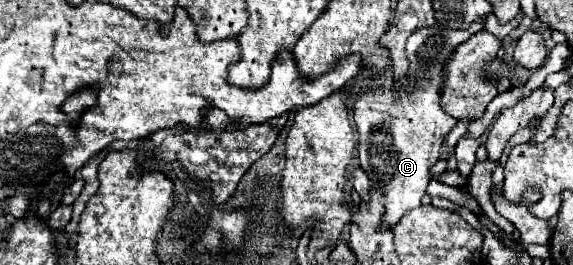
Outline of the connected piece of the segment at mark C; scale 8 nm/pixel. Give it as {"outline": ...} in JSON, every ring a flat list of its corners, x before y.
{"outline":[[480,22,472,24,468,30,448,30,438,24,420,28,406,42,406,56,410,62,406,78,388,90,366,92,354,102,358,160,374,188,382,188,384,220,390,230,406,212,422,206,426,186,434,178,430,168,442,158,444,140,456,124,456,120,440,108,440,74,444,60,480,28]]}

